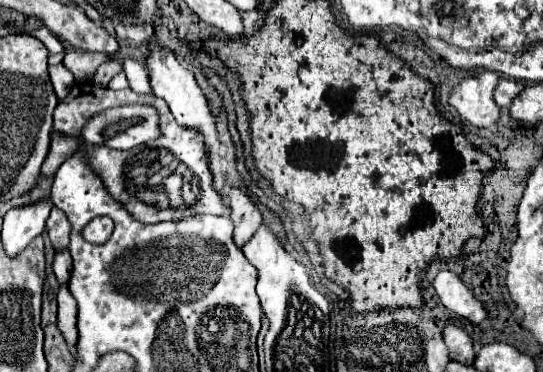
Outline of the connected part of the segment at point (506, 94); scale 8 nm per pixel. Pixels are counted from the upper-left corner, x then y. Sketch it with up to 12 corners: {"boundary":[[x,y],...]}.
{"boundary":[[501,77],[493,93],[499,107],[509,107],[523,91],[521,81]]}

